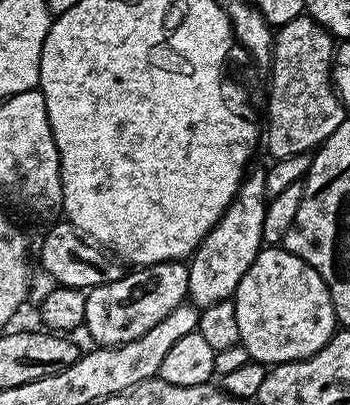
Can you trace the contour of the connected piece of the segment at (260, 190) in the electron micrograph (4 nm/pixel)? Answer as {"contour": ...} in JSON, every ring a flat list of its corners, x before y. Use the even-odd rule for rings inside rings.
{"contour":[[250,167,246,171,245,179,241,181,233,201,227,206,227,210,215,222,212,230,199,242,191,259,188,261,189,287,187,300,197,309,215,306,215,302,233,300,237,295,239,282,243,282,243,274,251,270,251,262,261,253,265,244,263,238,263,218,267,197,264,190,266,169,264,167]]}

